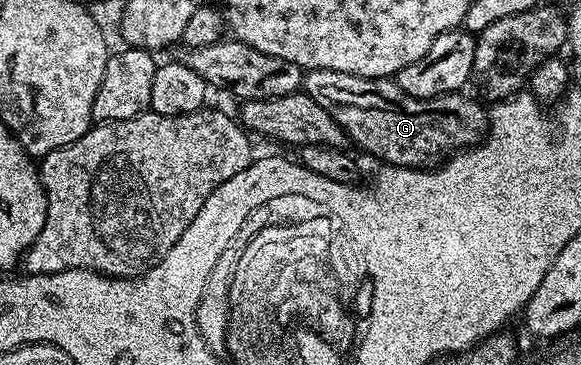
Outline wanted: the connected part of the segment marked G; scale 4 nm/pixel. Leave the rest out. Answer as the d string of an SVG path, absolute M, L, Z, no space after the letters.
M312 69L303 78L302 92L321 103L346 131L350 144L360 145L367 153L380 157L388 166L403 165L407 169L438 166L452 155L482 142L489 128L489 113L482 100L466 97L466 92L446 93L433 99L417 99L405 95L394 80L381 77L354 77L348 73L334 73L328 69Z

